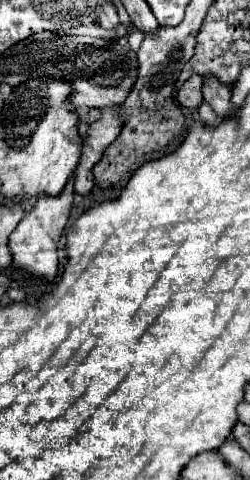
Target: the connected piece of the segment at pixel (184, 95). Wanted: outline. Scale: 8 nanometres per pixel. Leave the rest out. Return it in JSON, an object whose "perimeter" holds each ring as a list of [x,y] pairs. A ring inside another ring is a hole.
{"perimeter":[[[194,75],[190,77],[178,91],[178,101],[182,107],[186,109],[198,109],[202,103],[202,85],[204,85],[204,77],[202,75]]]}

